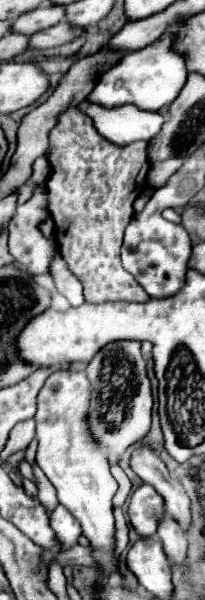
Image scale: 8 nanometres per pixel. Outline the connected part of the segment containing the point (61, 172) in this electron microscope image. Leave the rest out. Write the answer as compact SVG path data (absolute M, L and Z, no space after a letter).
M69 108L61 114L57 126L49 132L49 164L51 164L51 176L47 180L47 196L49 196L49 212L55 220L55 240L59 254L67 262L69 272L83 284L85 300L87 302L145 302L149 296L137 282L133 282L133 276L125 272L119 258L119 248L123 242L123 232L127 224L133 218L133 202L135 198L145 190L145 180L149 172L147 162L147 142L133 142L129 146L115 146L109 140L101 138L97 130L93 130L93 122L85 118L77 108Z

